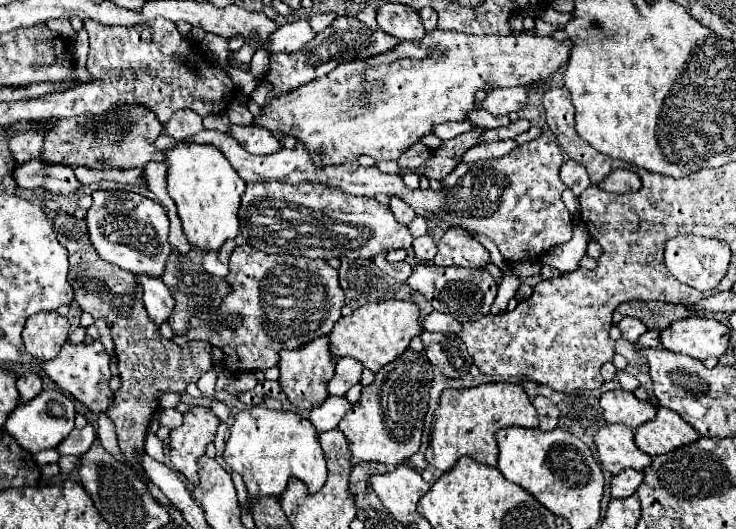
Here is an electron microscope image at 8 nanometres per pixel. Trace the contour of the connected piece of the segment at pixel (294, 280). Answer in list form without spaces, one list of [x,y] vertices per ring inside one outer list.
[[[239,245],[231,253],[229,259],[229,275],[225,279],[231,281],[233,291],[225,297],[223,309],[227,315],[243,317],[241,327],[225,327],[221,323],[207,325],[201,319],[191,321],[191,329],[187,331],[189,339],[203,339],[211,341],[213,347],[219,347],[225,355],[225,367],[231,373],[245,373],[245,371],[265,371],[269,367],[279,365],[279,351],[281,349],[299,349],[317,337],[325,337],[331,333],[335,321],[341,317],[341,307],[345,305],[343,289],[337,281],[337,269],[329,267],[323,259],[307,259],[307,257],[291,257],[291,255],[267,255],[251,245]]]

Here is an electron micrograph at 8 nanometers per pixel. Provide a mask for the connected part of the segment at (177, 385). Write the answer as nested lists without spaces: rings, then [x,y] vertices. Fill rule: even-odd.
[[[59,207],[53,217],[53,227],[59,243],[69,251],[69,277],[71,287],[75,291],[75,301],[95,319],[103,319],[115,343],[117,367],[121,375],[121,389],[115,393],[115,401],[109,407],[107,415],[115,423],[119,447],[123,455],[133,463],[137,471],[143,471],[137,463],[135,451],[143,451],[143,439],[149,429],[149,421],[157,411],[159,395],[167,391],[185,393],[187,383],[197,381],[203,373],[211,369],[211,343],[191,341],[185,347],[175,345],[159,333],[159,327],[149,319],[147,309],[143,305],[143,289],[137,283],[137,275],[115,267],[97,257],[97,251],[91,247],[87,237],[85,219],[77,219],[71,211]],[[85,259],[87,259],[87,275],[85,275]]]

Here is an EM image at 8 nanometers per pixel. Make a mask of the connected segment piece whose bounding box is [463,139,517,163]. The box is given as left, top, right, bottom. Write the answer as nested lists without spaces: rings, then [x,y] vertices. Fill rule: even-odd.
[[[513,139],[481,143],[481,145],[475,145],[475,147],[467,149],[465,155],[463,155],[463,161],[465,163],[473,163],[473,161],[479,161],[479,159],[499,159],[499,157],[507,155],[511,149],[515,149],[515,145],[517,143]]]

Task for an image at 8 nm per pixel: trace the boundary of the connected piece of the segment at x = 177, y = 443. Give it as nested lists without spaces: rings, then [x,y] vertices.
[[[193,407],[191,413],[185,413],[183,425],[169,433],[169,459],[193,485],[199,483],[197,459],[207,453],[207,445],[213,441],[217,427],[219,419],[211,409]]]

